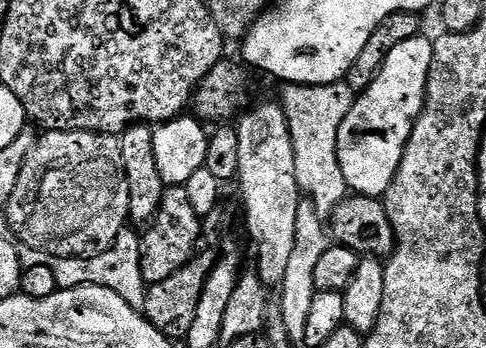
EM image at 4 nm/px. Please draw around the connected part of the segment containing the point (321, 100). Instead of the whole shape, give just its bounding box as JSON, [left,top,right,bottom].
[280,80,355,218]

